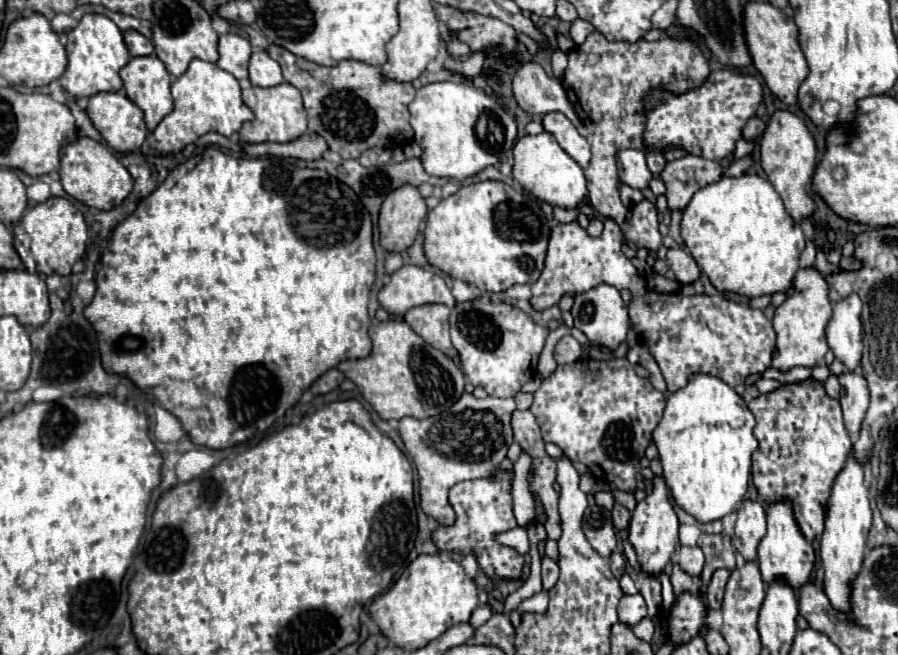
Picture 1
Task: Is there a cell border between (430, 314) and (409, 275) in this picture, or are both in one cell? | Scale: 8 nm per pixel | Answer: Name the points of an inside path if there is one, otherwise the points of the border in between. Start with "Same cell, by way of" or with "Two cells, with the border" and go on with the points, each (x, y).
Two cells, with the border (402, 318), (409, 309), (419, 305), (443, 304), (449, 307), (450, 310)

